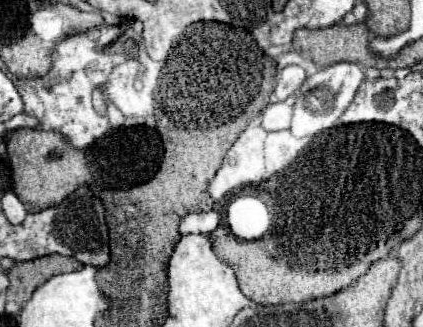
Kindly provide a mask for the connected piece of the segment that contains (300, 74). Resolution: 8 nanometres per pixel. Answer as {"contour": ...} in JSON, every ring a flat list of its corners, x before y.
{"contour":[[298,65,284,67,276,79,276,89,274,89,276,99,284,101,290,95,294,95,294,91,304,83,304,79,306,79,306,71,302,67,298,67]]}

